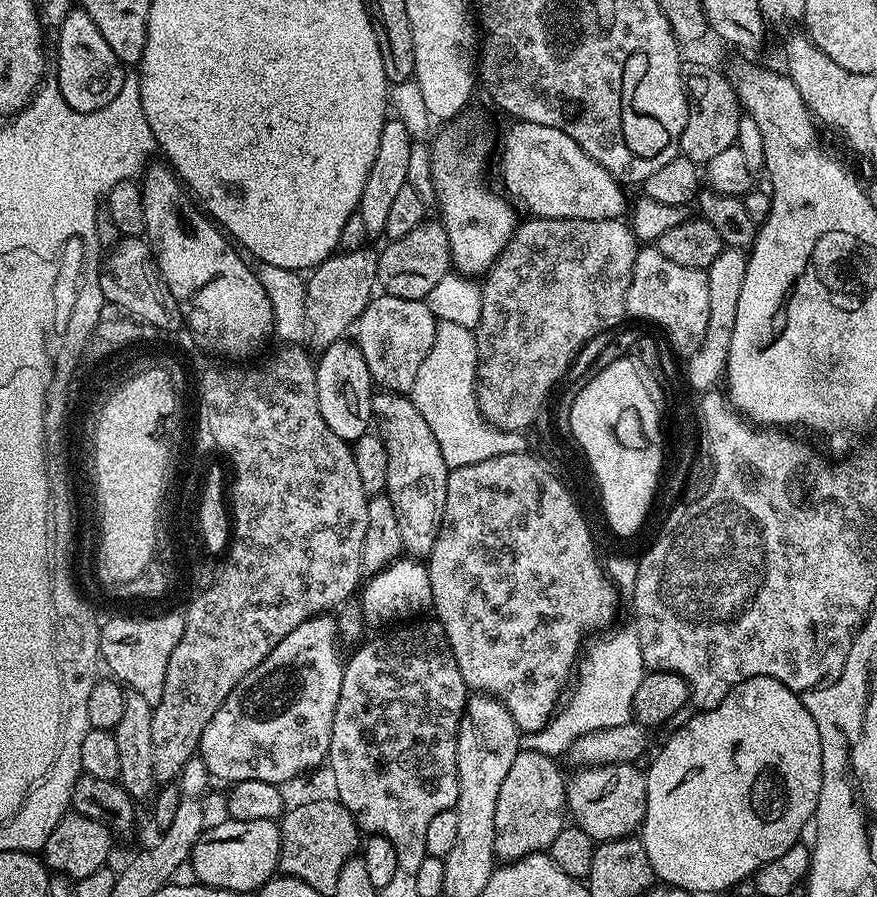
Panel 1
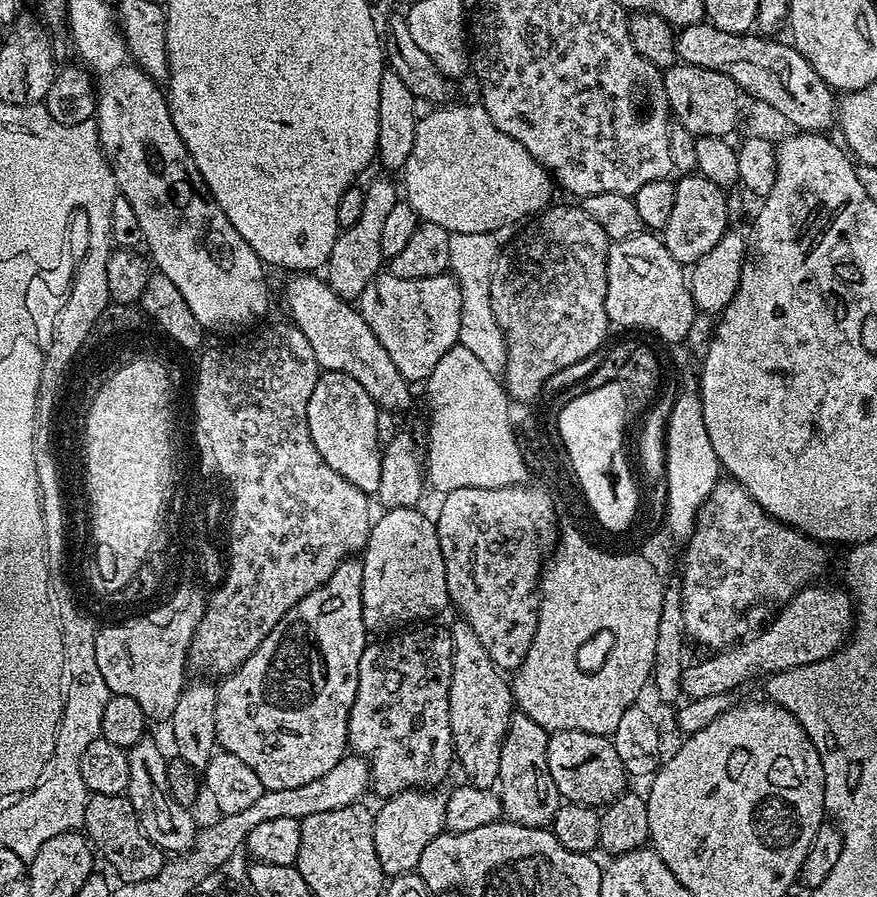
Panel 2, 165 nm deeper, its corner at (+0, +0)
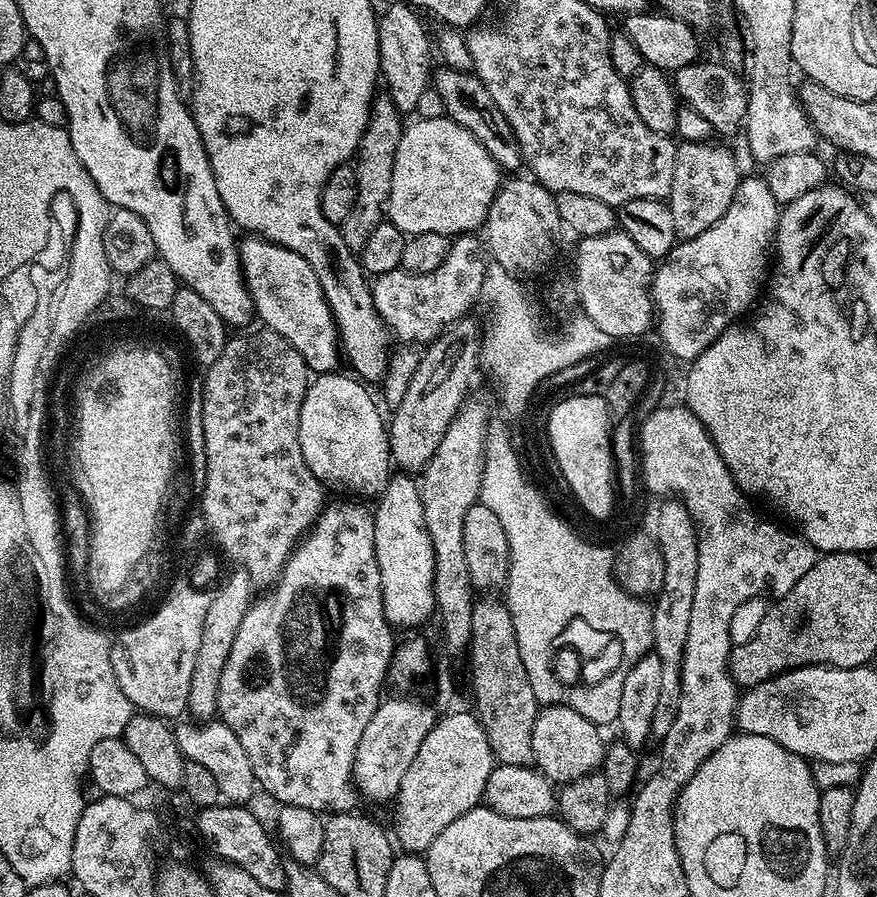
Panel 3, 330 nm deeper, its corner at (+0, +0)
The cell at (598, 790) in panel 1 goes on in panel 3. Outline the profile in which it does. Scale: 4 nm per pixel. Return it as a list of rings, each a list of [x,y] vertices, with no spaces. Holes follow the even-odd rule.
[[[565,703],[541,707],[534,722],[535,767],[560,786],[597,771],[603,765],[606,747],[606,740],[600,737],[600,732],[597,725]]]

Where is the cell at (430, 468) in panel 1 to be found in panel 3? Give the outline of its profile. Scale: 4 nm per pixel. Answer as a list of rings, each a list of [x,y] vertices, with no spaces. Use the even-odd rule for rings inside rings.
[[[251,234],[245,235],[239,246],[244,281],[252,295],[256,316],[264,323],[261,325],[269,332],[282,334],[282,338],[302,354],[313,373],[335,373],[336,363],[342,360],[340,335],[332,316],[333,305],[329,304],[310,262],[294,250]]]

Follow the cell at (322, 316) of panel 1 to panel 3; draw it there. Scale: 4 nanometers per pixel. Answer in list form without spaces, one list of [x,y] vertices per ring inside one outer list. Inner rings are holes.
[[[380,94],[373,99],[372,113],[354,157],[358,198],[354,198],[354,210],[350,210],[350,218],[346,218],[346,222],[339,225],[346,246],[351,252],[359,254],[362,246],[366,246],[366,238],[370,238],[374,226],[385,223],[390,182],[394,182],[394,154],[406,127],[405,121],[400,120],[403,120],[402,113],[397,110],[390,97]]]

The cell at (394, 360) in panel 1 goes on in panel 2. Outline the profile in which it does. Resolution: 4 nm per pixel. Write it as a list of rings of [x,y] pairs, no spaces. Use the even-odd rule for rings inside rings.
[[[384,270],[362,290],[358,311],[366,326],[374,330],[374,338],[378,338],[386,354],[390,354],[394,366],[398,366],[398,374],[410,382],[424,382],[434,366],[438,366],[442,354],[458,343],[462,294],[451,274],[434,278],[394,278],[392,272]]]

